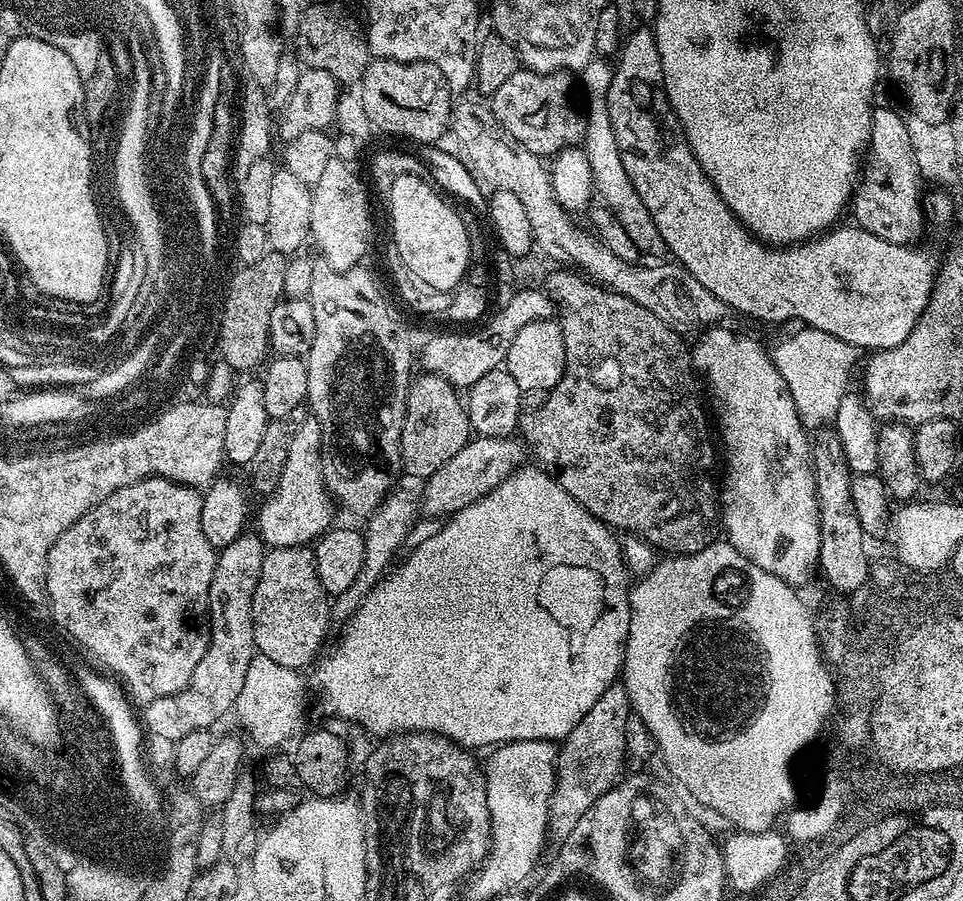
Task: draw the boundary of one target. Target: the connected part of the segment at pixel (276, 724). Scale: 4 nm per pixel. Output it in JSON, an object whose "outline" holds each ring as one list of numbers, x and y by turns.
{"outline":[[259,654,253,655,252,661,250,662,250,670,246,670,246,682,242,686,242,690,236,699,234,716,240,719,241,726,248,730,249,734,252,735,253,742,256,743,258,747,272,748,268,750,279,749,276,747,278,747,287,736,294,735,293,737,295,737,297,733,305,727,305,725,303,726,304,684,300,681,300,676,301,673,295,668,278,666,277,662,272,662,269,658]]}

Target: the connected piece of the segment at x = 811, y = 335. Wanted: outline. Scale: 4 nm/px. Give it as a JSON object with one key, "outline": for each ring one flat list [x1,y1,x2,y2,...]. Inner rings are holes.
{"outline":[[800,326,797,329,793,336,786,337,776,349,773,347,770,355,778,374,782,374,782,378,790,390,790,398,794,398,794,406,798,410,800,421,804,423,805,429,813,430,812,428,820,428,823,424,828,426,833,423,838,404,850,388,848,386,848,371,856,363,858,363,857,365,861,363,862,352,861,349,856,348,850,342,844,342,842,338,836,338,834,334,826,334,822,330,807,326]]}

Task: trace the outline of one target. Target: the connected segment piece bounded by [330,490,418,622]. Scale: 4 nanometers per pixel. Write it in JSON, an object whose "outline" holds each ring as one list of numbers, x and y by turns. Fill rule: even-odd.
{"outline":[[393,490,381,502,375,512,367,517,368,525,362,528,364,534,364,557,362,570,358,570,358,578,350,585,350,590,342,590,342,594,334,597,330,604,330,612,337,616,340,622,347,621,362,606,362,602,372,593,373,588,380,583,385,575,388,562,393,558,396,550,404,546,406,534,410,533,411,526,418,519,418,500,408,492]]}

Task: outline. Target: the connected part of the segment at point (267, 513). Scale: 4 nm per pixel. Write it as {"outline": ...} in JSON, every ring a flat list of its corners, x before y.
{"outline":[[308,414,304,421,295,425,288,442,286,466,282,466,280,481,274,491,263,497,260,513,255,513,254,524,258,535,269,549,311,545,333,527,334,501,322,478,322,426,318,418]]}

